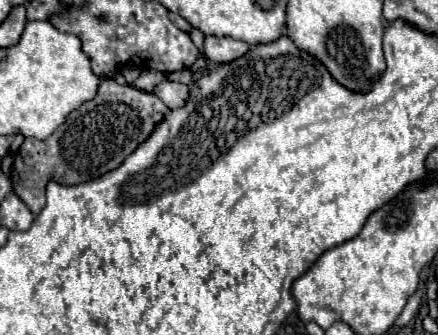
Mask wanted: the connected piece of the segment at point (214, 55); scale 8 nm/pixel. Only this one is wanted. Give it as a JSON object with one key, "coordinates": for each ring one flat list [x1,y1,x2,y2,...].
{"coordinates":[[205,36,205,46,203,52,205,56,213,62,213,64,223,64,223,62,231,62,239,56,243,56,249,50,247,42,229,38,229,36]]}

